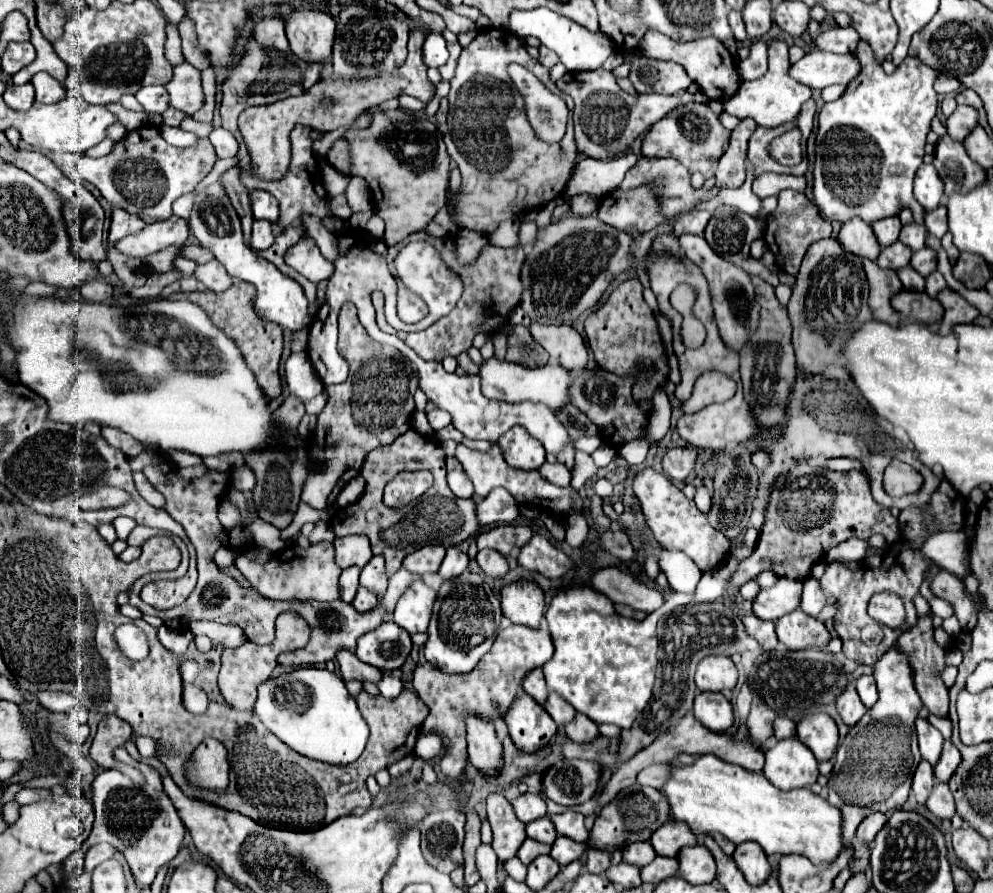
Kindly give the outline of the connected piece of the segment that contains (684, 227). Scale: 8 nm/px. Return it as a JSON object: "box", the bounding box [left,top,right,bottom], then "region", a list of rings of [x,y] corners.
{"box":[675,210,711,234],"region":[[[691,210],[689,214],[681,216],[677,222],[675,222],[675,234],[683,234],[683,232],[689,232],[689,234],[703,234],[707,222],[711,218],[711,212],[705,212],[705,210]]]}

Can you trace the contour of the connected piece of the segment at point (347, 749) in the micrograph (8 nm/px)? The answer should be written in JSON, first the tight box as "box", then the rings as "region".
{"box":[255,668,369,766],"region":[[[297,668],[291,672],[289,694],[283,680],[267,680],[259,688],[255,712],[261,722],[289,748],[325,764],[347,766],[355,762],[369,738],[369,728],[357,708],[355,698],[347,692],[341,676],[319,668]]]}

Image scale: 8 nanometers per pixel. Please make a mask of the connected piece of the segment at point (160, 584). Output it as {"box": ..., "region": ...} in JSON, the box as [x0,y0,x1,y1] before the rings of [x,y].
{"box":[141,564,197,610],"region":[[[189,564],[189,570],[183,578],[149,582],[147,586],[143,586],[141,598],[153,608],[169,610],[183,604],[189,598],[189,594],[195,588],[195,582],[197,582],[197,568],[195,564]]]}

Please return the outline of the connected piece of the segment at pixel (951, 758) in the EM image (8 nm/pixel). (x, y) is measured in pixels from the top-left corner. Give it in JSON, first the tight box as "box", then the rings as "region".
{"box":[935,740,961,782],"region":[[[945,740],[943,754],[941,754],[939,762],[935,764],[935,778],[939,782],[949,782],[949,778],[955,774],[955,770],[957,770],[959,764],[961,764],[959,750],[951,744],[951,740]]]}

